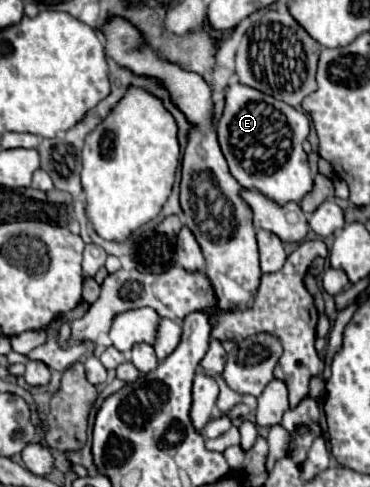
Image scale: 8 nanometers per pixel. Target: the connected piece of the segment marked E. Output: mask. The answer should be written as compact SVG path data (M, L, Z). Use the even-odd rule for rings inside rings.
M237 80L229 82L223 116L217 122L217 138L229 172L241 186L255 188L277 204L299 202L313 184L307 154L301 146L307 134L307 114Z

